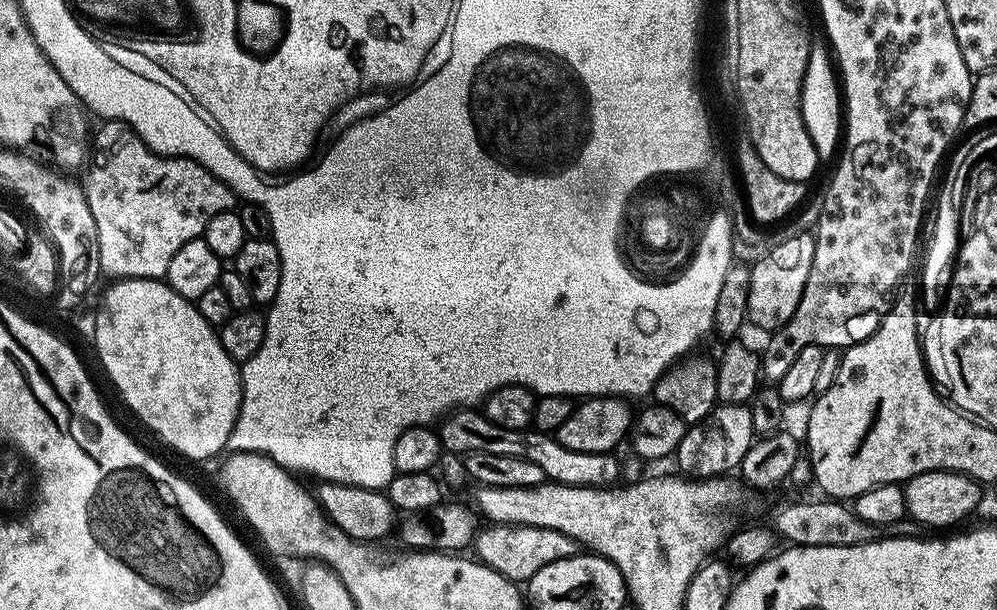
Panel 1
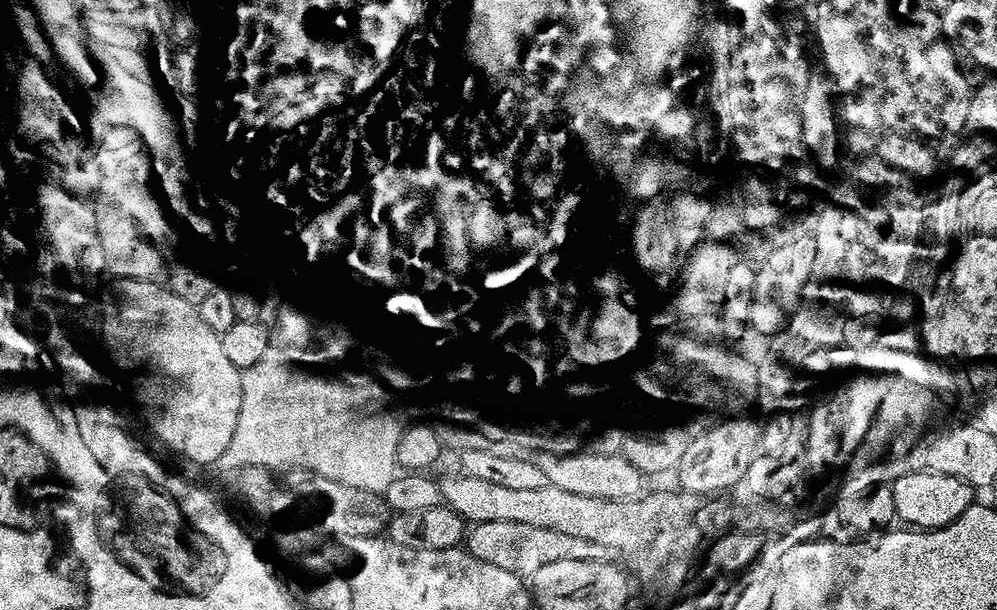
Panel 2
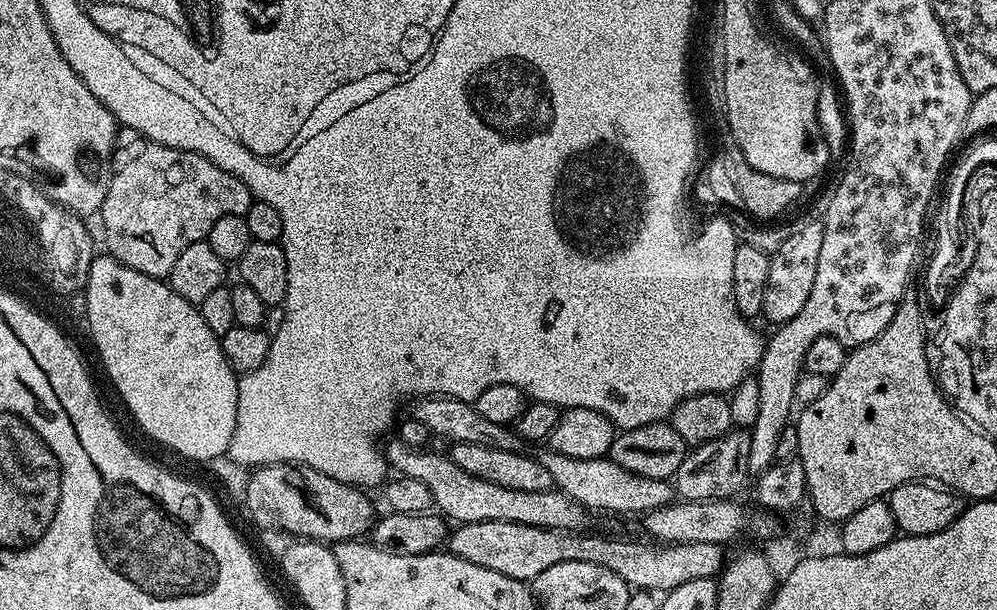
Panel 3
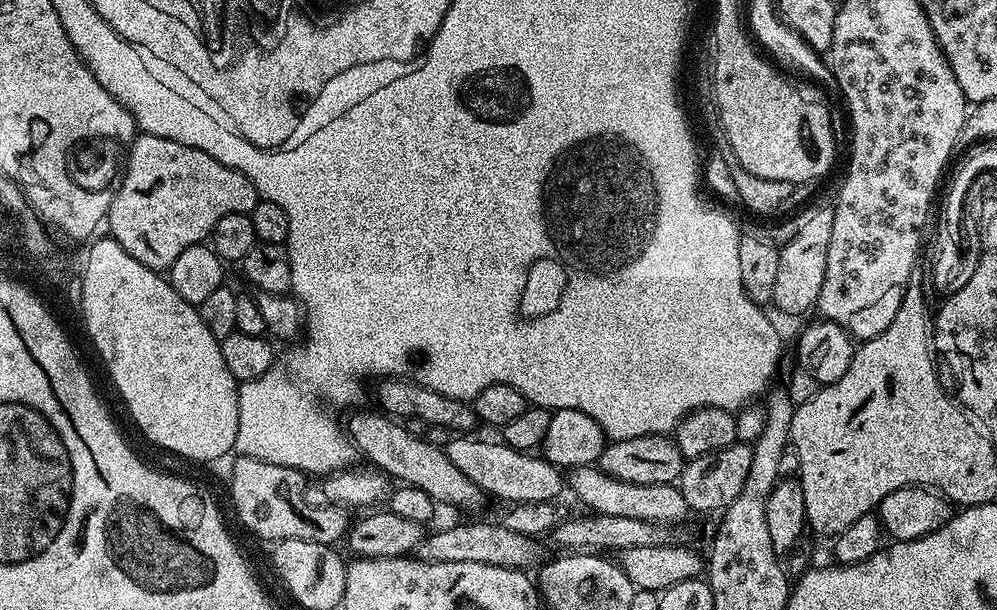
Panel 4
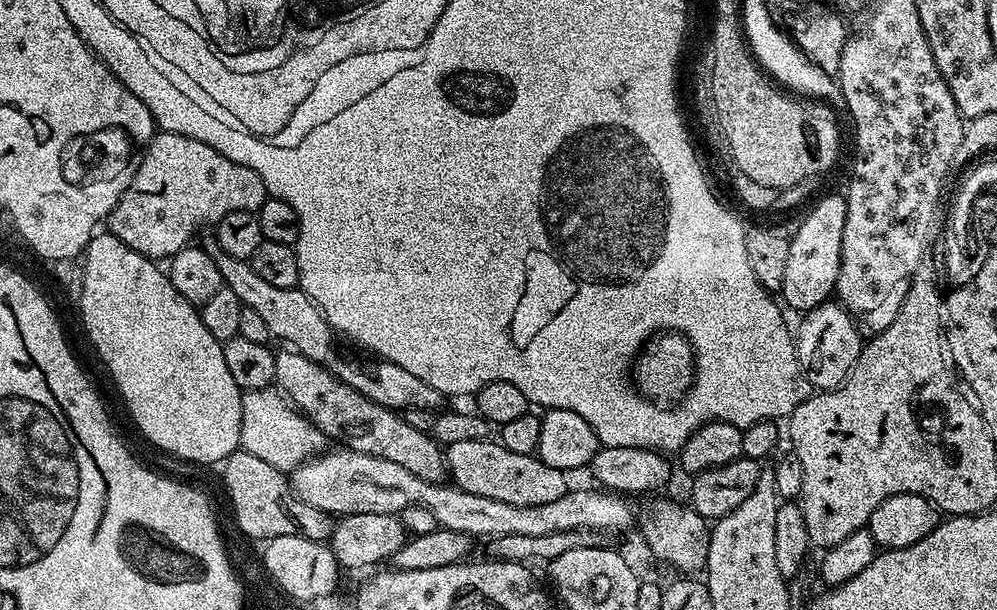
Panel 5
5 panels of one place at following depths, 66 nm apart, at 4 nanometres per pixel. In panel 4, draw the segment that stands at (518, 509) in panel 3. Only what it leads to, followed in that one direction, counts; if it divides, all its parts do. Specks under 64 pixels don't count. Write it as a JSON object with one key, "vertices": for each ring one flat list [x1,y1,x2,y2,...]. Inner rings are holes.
{"vertices":[[379,410,373,412,356,412,353,411,349,418,348,424,346,420,346,431,349,440,356,445,356,451,361,457,364,456,369,465,380,469,385,476,393,481,399,482,401,485,409,484,418,490,426,490,426,494,430,494,430,498,435,500,437,505,453,504,456,508,476,508,483,500,486,500,486,493,478,486,474,486,474,482,470,482,470,478,466,478,466,474,462,474,462,470,458,470,458,466,454,466,454,462,450,462,447,451,438,445,432,445,424,436,416,436,410,429,405,426,399,419,389,418,385,413]]}

